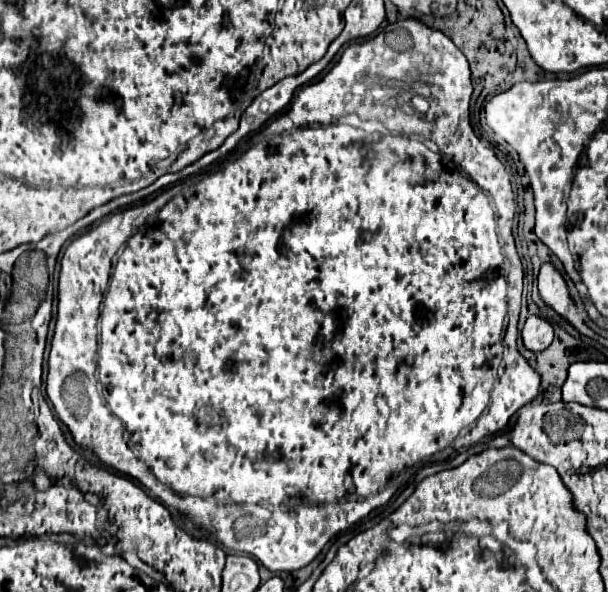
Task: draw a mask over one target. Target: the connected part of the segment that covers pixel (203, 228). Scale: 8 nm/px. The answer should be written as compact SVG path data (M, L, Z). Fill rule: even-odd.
M404 18L398 22L390 22L386 26L386 30L378 32L372 38L366 38L362 42L354 42L350 44L342 58L332 66L332 70L314 84L308 84L304 88L300 88L294 96L294 100L290 102L288 110L280 116L276 116L270 124L263 127L259 132L255 133L252 138L248 138L235 153L232 158L226 162L224 168L216 170L214 174L202 178L198 184L190 184L194 188L190 188L188 192L174 196L170 200L166 200L154 214L146 214L146 204L140 206L130 206L124 210L116 210L114 214L104 218L94 228L90 228L88 232L76 236L64 256L62 256L62 268L60 268L60 278L58 278L58 316L56 316L56 330L54 330L54 338L52 338L52 348L50 348L50 358L48 358L48 388L46 394L58 414L58 418L66 424L66 428L74 434L74 442L86 450L92 452L100 464L124 474L124 476L132 476L136 478L146 490L150 490L150 494L160 500L162 504L166 504L168 508L176 510L182 518L184 518L184 528L188 532L194 532L200 538L210 538L210 540L218 540L218 544L222 544L228 550L236 550L236 552L246 552L250 556L254 556L258 562L262 562L268 570L272 572L280 572L280 570L300 570L304 566L308 566L322 550L324 546L340 532L346 532L348 528L352 528L358 520L366 518L374 508L384 506L398 488L404 486L406 476L412 476L412 466L416 466L422 458L432 456L448 446L453 446L454 441L463 436L463 448L468 448L500 430L504 430L510 422L510 418L528 402L532 402L538 394L540 394L540 374L522 358L522 354L518 351L517 339L519 336L518 321L521 310L521 297L523 291L523 267L518 254L516 254L516 246L514 246L514 238L512 238L512 218L514 218L514 190L511 184L511 175L509 171L502 166L502 162L498 160L494 147L487 141L479 140L474 134L472 126L470 126L470 118L468 118L468 104L470 104L470 96L473 93L473 85L471 80L471 71L468 68L468 60L466 56L454 46L454 42L440 30L434 30L430 26L426 26L424 22L420 22L418 18ZM376 388L382 390L382 398L376 398ZM426 446L434 446L434 452L430 454L430 450Z

